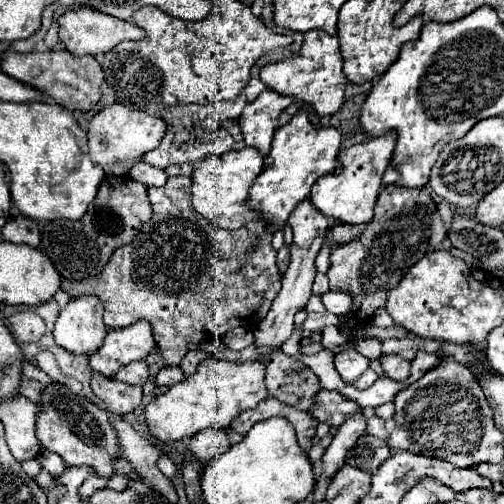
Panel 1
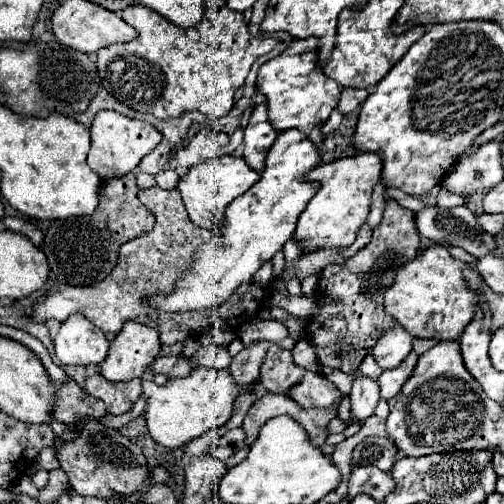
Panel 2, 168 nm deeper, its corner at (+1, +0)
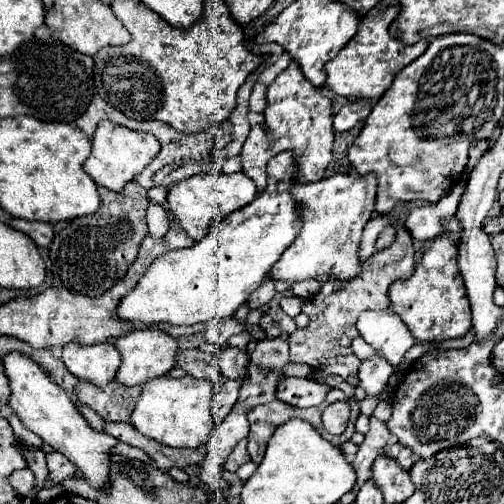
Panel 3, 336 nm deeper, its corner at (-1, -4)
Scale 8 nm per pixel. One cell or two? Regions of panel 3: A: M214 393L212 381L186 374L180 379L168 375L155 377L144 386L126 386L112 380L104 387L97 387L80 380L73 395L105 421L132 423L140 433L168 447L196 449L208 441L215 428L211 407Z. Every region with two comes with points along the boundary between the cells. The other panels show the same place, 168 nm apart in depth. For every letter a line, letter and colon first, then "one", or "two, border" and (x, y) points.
A: two, border (142, 386), (135, 404), (129, 421)

